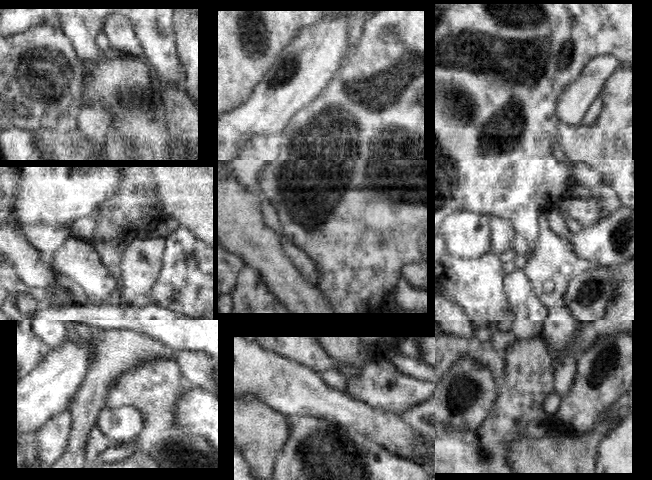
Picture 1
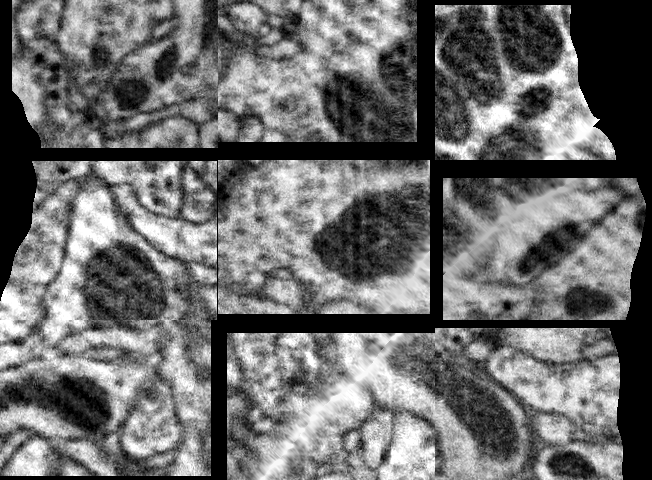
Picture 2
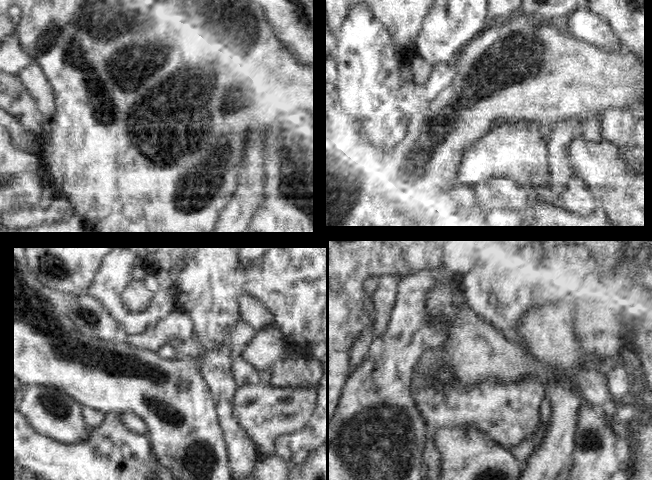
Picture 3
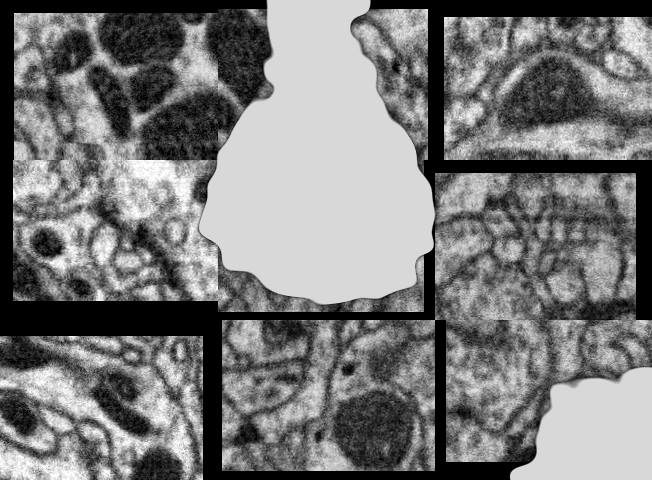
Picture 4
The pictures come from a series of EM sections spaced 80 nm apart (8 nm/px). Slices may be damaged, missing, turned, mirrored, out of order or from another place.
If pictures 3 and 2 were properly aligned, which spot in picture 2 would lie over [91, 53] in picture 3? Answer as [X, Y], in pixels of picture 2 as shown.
[476, 15]

